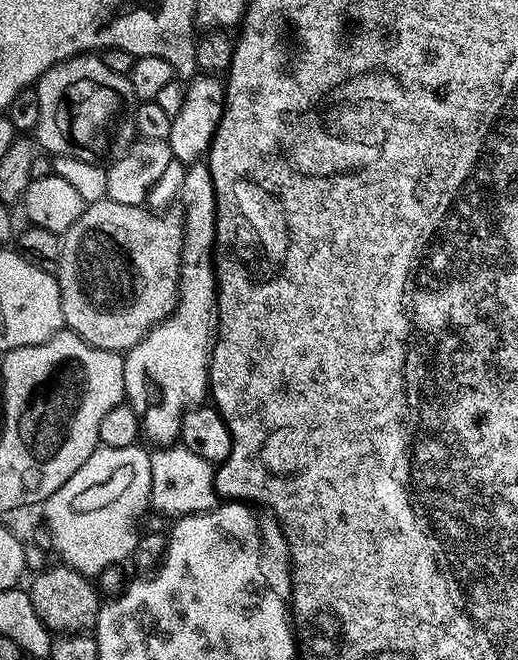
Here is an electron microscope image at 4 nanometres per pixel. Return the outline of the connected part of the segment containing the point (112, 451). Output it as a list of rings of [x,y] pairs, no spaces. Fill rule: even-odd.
[[[135,443],[96,448],[66,486],[54,490],[42,505],[43,523],[52,535],[51,547],[56,548],[63,563],[84,576],[97,578],[107,568],[122,563],[140,540],[136,523],[149,511],[154,477],[153,457],[148,457],[147,447],[140,447]]]

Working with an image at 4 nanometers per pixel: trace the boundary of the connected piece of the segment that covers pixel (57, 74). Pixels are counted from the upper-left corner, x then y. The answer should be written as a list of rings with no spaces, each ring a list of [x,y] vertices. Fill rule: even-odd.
[[[81,54],[58,62],[50,70],[41,74],[34,85],[35,92],[36,136],[34,135],[34,140],[45,153],[100,164],[109,158],[123,156],[137,139],[134,113],[138,101],[132,83],[128,81],[127,76],[114,74],[114,70],[110,70],[110,66],[106,66],[106,62],[102,62],[99,55]]]

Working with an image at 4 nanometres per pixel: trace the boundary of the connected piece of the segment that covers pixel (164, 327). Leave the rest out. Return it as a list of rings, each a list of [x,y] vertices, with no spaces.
[[[181,267],[180,291],[176,307],[165,320],[160,321],[148,333],[128,349],[124,356],[124,394],[126,402],[140,420],[143,439],[152,444],[176,444],[180,435],[180,423],[189,408],[199,405],[209,395],[208,361],[210,341],[214,336],[214,313],[216,311],[216,270],[215,267]]]

